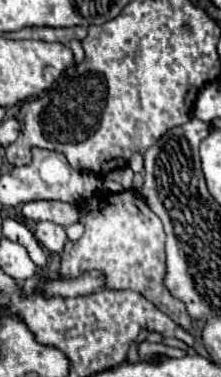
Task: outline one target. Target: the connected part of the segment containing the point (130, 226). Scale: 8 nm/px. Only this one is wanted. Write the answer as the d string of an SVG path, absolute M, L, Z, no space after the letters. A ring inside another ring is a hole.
M123 191L115 197L97 195L97 197L89 199L89 203L81 209L81 223L85 225L83 237L77 241L69 241L61 255L61 275L63 277L79 277L83 271L99 269L105 273L109 289L137 291L145 299L149 299L153 305L157 305L157 309L161 309L165 315L169 315L173 321L177 321L181 327L185 327L185 329L191 327L191 317L185 309L185 303L179 301L177 297L173 297L169 293L169 289L163 285L167 271L165 271L165 233L163 233L161 219L147 207L147 203L137 193Z

